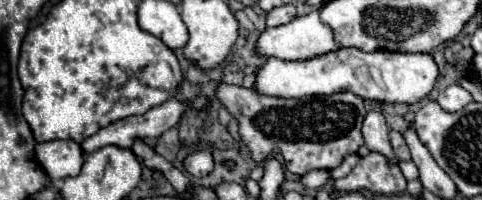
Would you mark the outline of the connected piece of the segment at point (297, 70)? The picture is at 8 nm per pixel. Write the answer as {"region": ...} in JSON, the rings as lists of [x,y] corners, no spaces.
{"region":[[[341,48],[317,58],[287,62],[279,58],[267,58],[255,74],[255,90],[265,96],[277,98],[305,98],[337,92],[355,92],[365,100],[377,102],[405,102],[415,104],[425,98],[439,76],[437,64],[429,54],[405,54],[405,52],[361,52],[357,48]]]}

